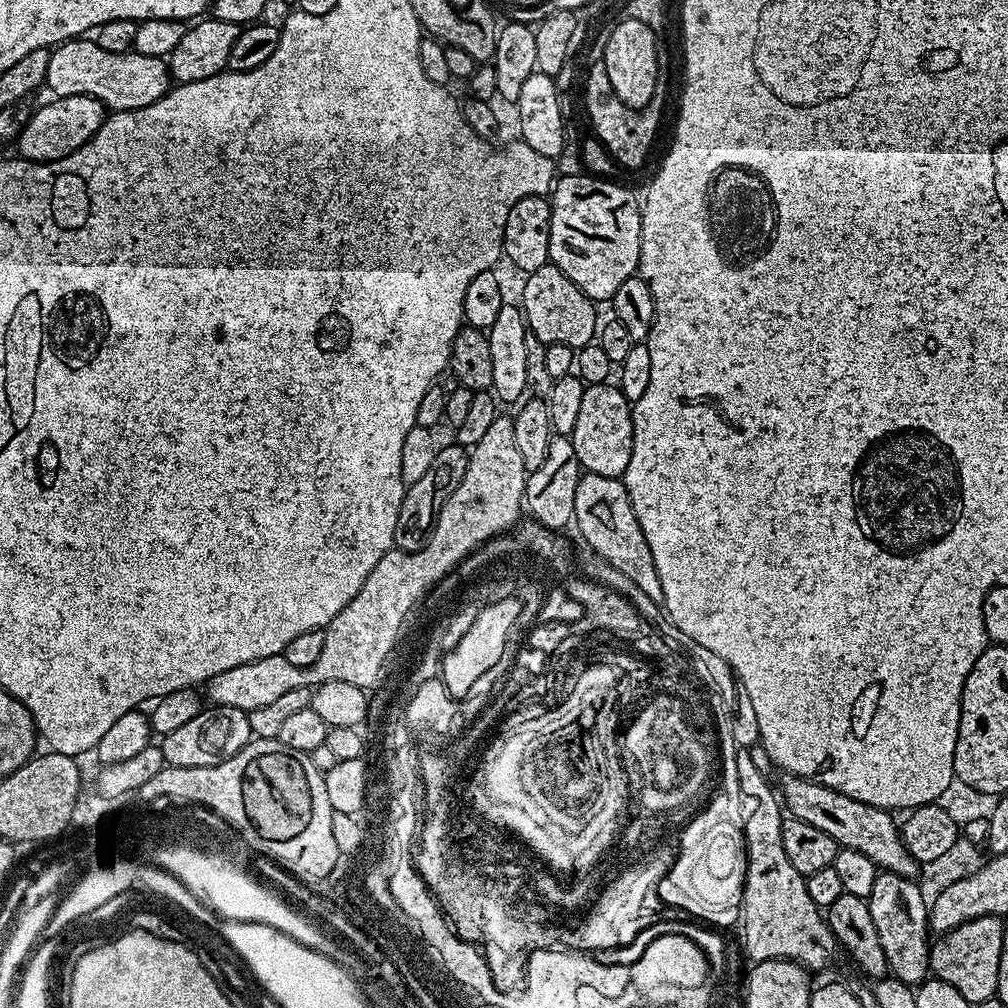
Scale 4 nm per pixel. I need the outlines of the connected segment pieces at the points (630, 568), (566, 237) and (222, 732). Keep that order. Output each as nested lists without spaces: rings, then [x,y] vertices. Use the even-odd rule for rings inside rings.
[[[584,472],[574,493],[573,514],[574,528],[580,531],[581,538],[593,548],[591,551],[595,555],[614,566],[615,570],[626,574],[647,597],[655,602],[663,601],[662,578],[658,578],[654,554],[650,554],[642,526],[638,526],[638,518],[634,514],[634,506],[623,479]]]
[[[591,174],[580,176],[561,175],[550,192],[552,225],[550,226],[549,261],[559,266],[562,274],[578,286],[594,302],[611,301],[614,290],[626,282],[626,278],[637,275],[640,267],[640,209],[638,196],[611,179]]]
[[[208,706],[198,714],[198,718],[185,722],[179,730],[166,734],[159,741],[158,747],[164,754],[167,767],[197,768],[226,762],[226,758],[238,754],[238,750],[246,747],[252,739],[254,739],[254,735],[247,712],[237,708]]]

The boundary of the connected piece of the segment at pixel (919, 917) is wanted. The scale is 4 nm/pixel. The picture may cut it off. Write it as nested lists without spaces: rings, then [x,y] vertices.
[[[881,875],[866,899],[870,906],[870,918],[874,918],[874,926],[878,926],[878,938],[882,938],[882,950],[888,959],[891,975],[909,986],[919,986],[930,976],[930,908],[927,903],[904,900],[900,893],[900,884],[901,877]]]

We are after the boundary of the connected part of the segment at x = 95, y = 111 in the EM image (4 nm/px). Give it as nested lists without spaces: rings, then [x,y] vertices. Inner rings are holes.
[[[62,96],[49,99],[49,104],[41,106],[29,115],[18,137],[19,155],[26,160],[47,162],[61,160],[74,154],[101,128],[106,119],[106,109],[89,96]]]

